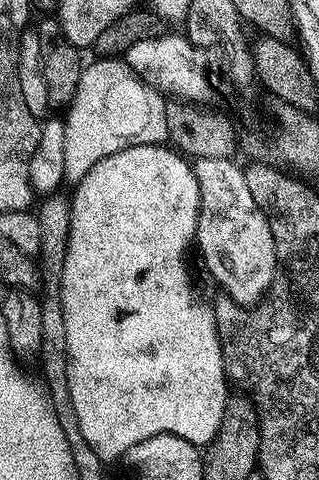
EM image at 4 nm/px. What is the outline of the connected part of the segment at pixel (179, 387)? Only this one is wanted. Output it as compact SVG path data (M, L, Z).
M137 145L121 153L113 153L113 157L105 157L105 161L97 161L87 176L74 184L73 191L75 196L72 194L69 199L69 245L65 253L65 269L61 273L61 305L65 309L65 341L69 344L69 392L82 436L103 461L122 460L133 445L158 435L176 435L196 445L211 443L225 413L229 380L223 368L223 350L212 308L202 307L195 300L191 277L187 273L187 246L192 246L195 230L199 227L199 186L194 166L170 146Z

